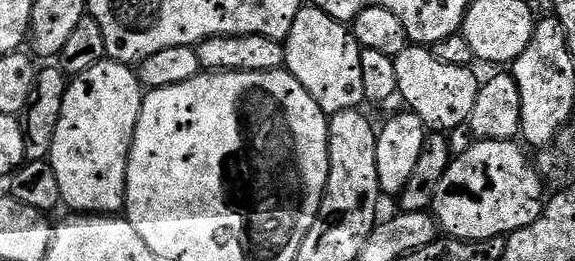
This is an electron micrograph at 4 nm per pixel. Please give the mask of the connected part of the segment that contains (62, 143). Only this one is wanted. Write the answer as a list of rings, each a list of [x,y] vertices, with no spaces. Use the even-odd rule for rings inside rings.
[[[102,58],[97,63],[89,63],[83,71],[75,76],[76,80],[69,82],[64,89],[64,100],[61,105],[61,113],[56,121],[56,127],[52,130],[52,147],[48,150],[48,163],[54,171],[54,177],[58,181],[58,189],[60,190],[60,197],[65,207],[71,209],[76,213],[87,213],[90,215],[111,215],[115,216],[117,213],[124,211],[124,190],[126,189],[126,169],[128,168],[128,151],[132,147],[132,138],[136,132],[138,125],[138,117],[142,109],[142,101],[146,94],[145,88],[140,88],[140,79],[135,75],[133,68],[127,63],[118,63],[115,59]]]

